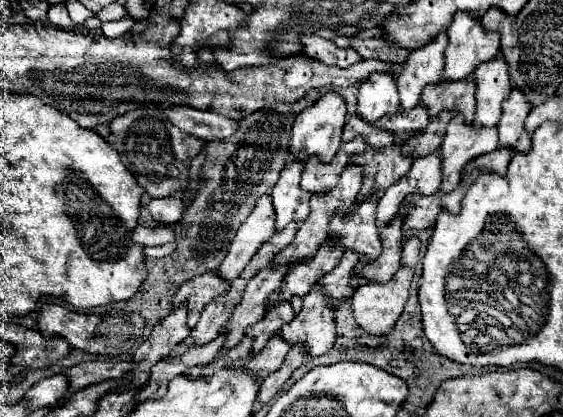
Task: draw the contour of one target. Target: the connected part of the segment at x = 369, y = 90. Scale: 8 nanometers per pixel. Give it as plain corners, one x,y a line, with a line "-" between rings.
373,73
359,85
357,115
367,123
375,123
387,113
399,111
399,97
395,77
389,73

